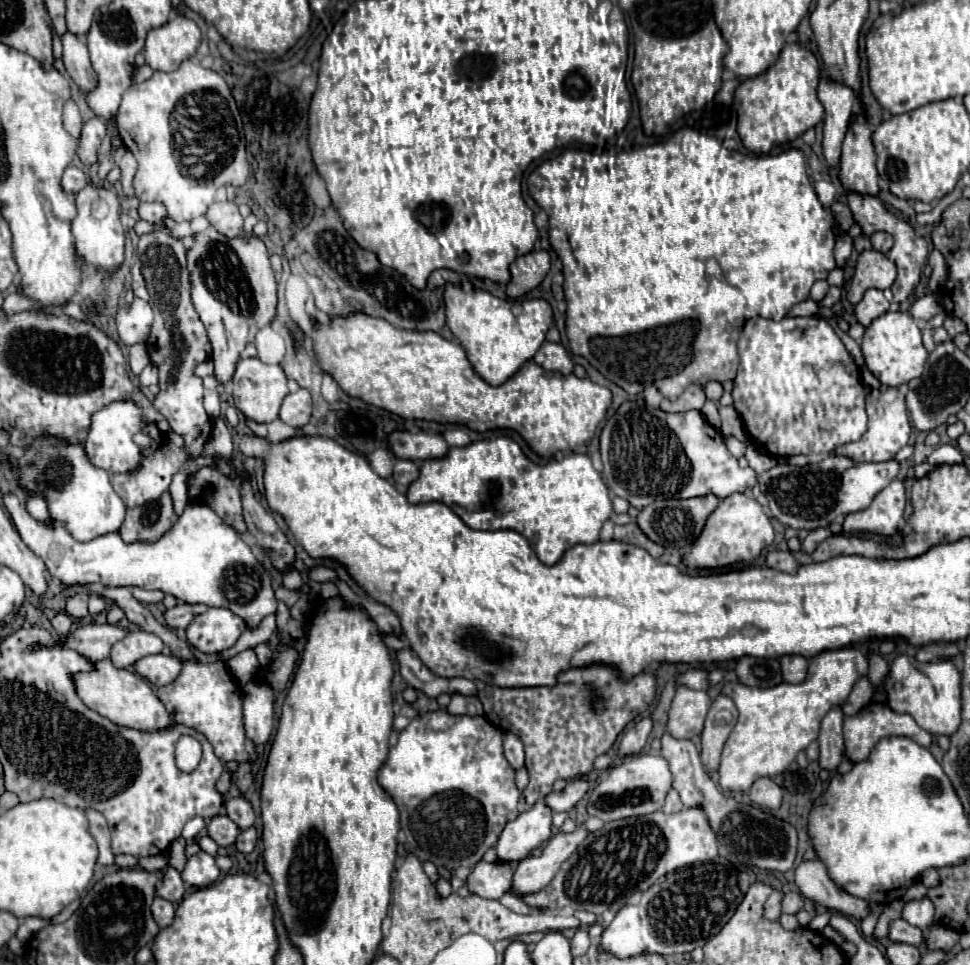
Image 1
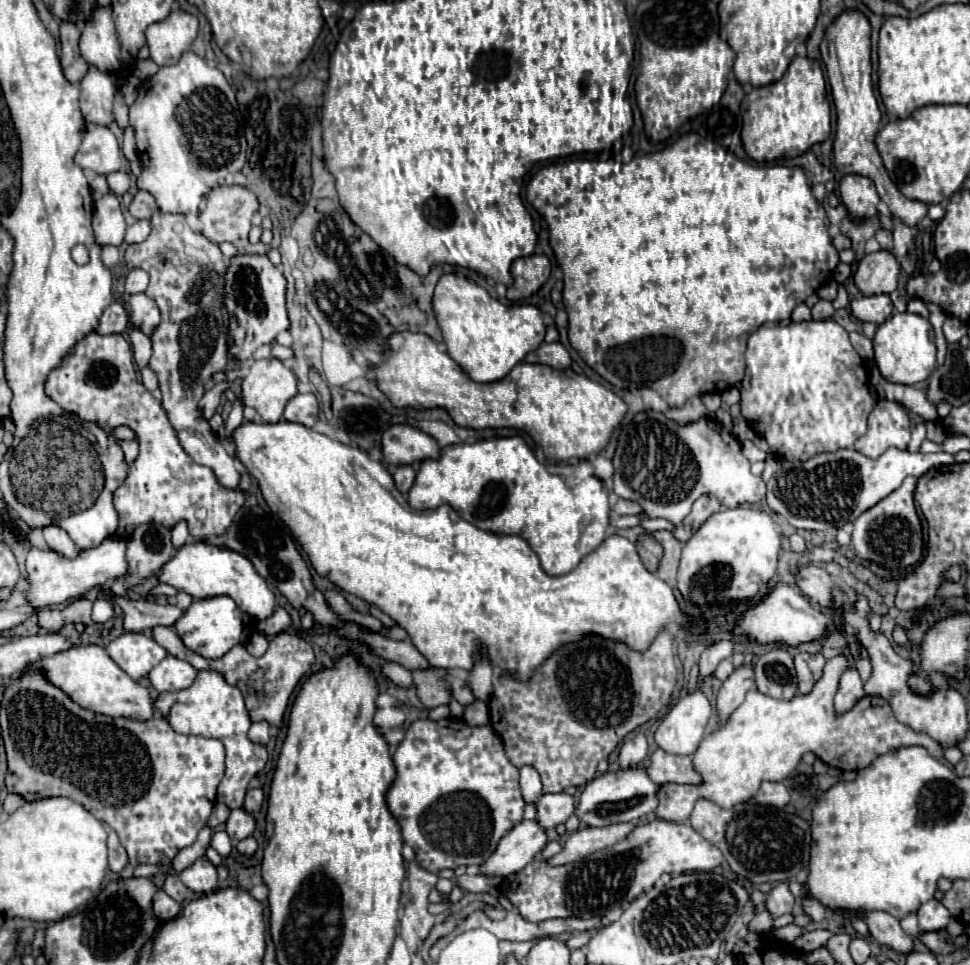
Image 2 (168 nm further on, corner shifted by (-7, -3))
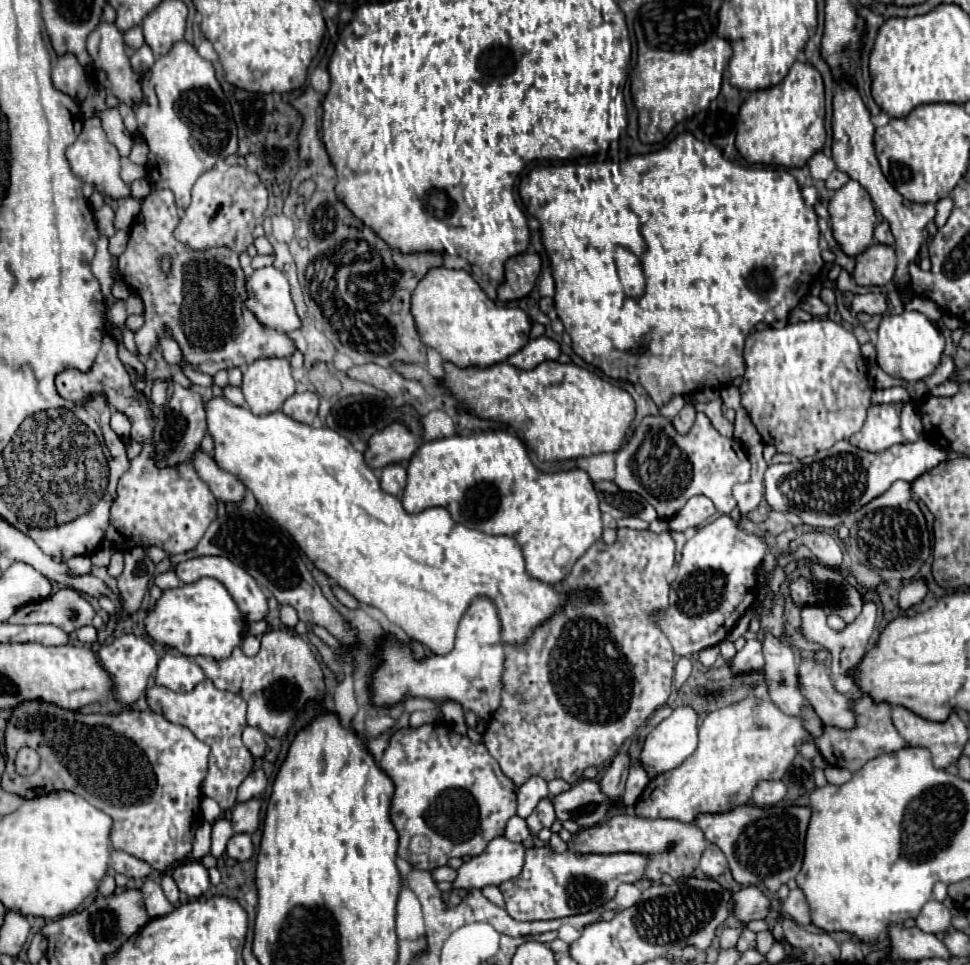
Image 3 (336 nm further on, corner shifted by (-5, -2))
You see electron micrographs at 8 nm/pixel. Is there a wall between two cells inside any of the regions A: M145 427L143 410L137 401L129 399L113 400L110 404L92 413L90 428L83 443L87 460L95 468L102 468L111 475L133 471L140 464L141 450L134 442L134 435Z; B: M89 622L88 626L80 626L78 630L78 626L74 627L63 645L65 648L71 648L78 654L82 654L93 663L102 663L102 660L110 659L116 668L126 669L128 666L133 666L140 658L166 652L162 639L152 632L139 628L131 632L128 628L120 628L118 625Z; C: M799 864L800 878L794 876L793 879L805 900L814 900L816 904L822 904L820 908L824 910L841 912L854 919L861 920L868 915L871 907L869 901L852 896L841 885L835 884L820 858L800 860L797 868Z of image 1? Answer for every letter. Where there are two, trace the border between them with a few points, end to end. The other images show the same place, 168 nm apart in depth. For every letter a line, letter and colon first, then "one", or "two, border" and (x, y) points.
A: one
B: two, border (131, 633), (120, 639), (111, 648), (109, 658)
C: one

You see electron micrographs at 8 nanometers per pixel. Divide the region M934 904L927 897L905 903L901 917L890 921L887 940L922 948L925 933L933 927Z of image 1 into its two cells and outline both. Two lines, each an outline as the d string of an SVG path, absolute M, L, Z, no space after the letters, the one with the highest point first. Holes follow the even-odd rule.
M925 897L922 900L912 900L905 903L901 917L908 924L922 930L922 933L925 934L929 928L933 927L934 914L934 904L930 899Z
M902 917L890 921L889 932L887 933L888 942L912 944L912 946L922 948L924 937L922 930L911 926Z

